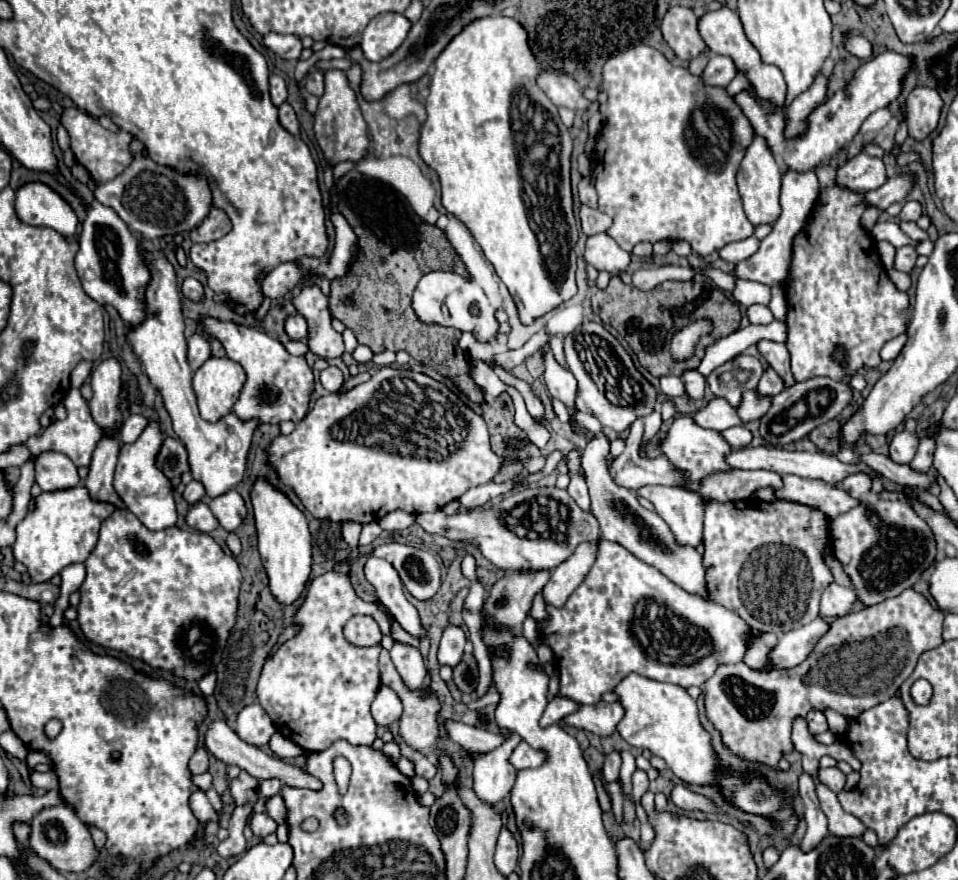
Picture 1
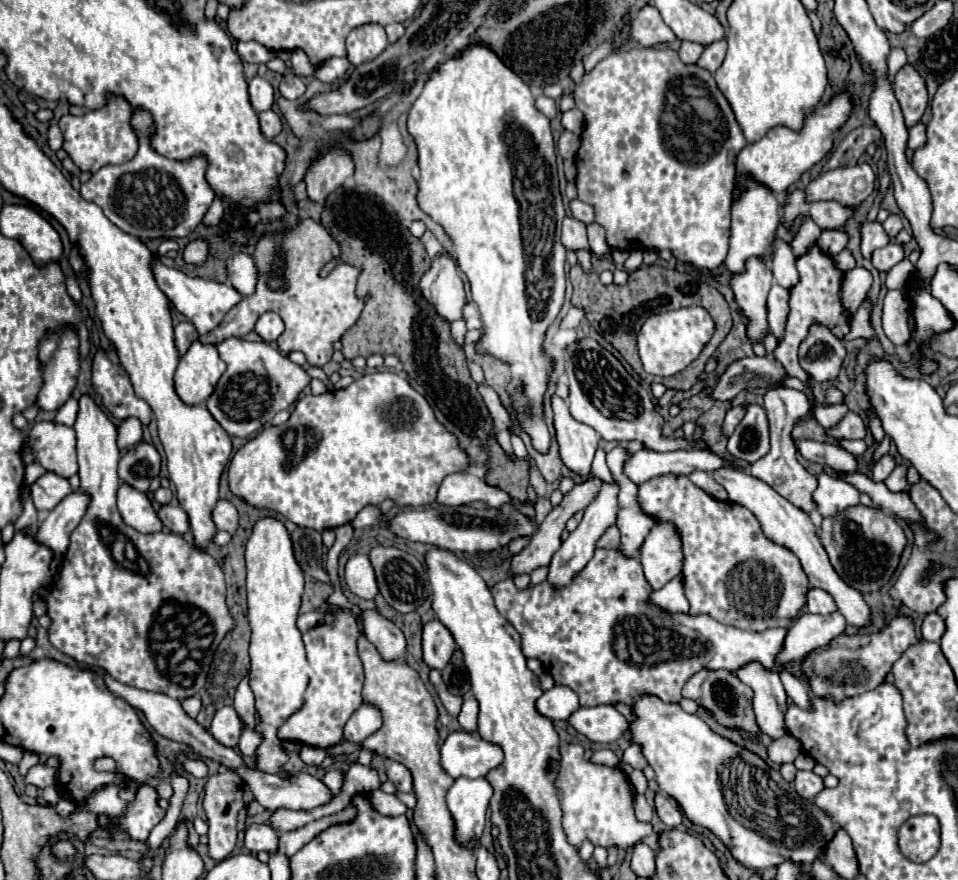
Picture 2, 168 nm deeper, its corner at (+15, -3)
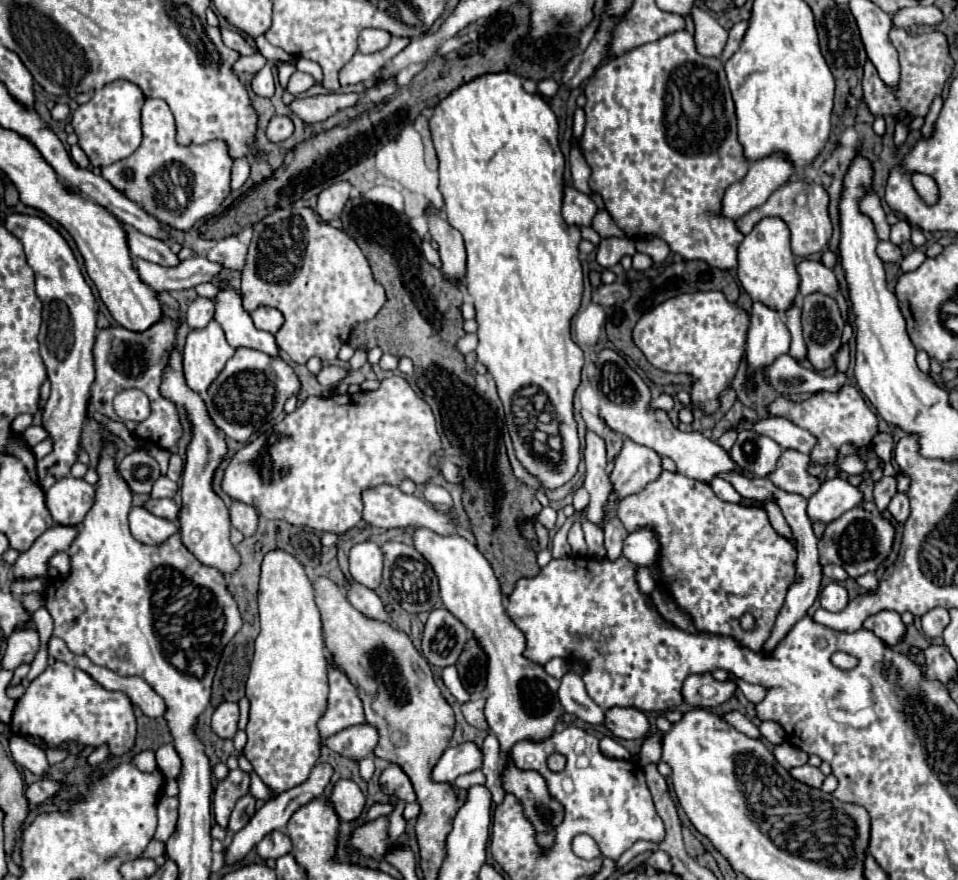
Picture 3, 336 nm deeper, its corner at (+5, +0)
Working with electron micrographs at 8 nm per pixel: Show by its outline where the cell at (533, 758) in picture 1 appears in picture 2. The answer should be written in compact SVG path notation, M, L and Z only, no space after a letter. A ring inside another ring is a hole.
M456 731L440 747L440 765L452 777L484 777L502 763L504 755L498 745L484 741L476 733Z

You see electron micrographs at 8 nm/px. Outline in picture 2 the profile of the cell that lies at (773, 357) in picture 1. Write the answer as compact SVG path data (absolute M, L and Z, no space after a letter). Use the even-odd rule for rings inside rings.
M776 387L776 389L770 389L764 395L764 409L768 413L768 427L770 427L770 445L772 445L772 449L770 449L770 453L766 457L762 457L754 465L750 465L750 471L752 471L754 477L758 477L764 483L768 483L776 493L780 493L792 505L796 505L804 513L810 513L810 511L816 509L816 505L812 501L812 493L816 489L816 477L810 475L798 463L796 447L794 447L794 441L792 441L792 435L790 435L796 419L800 419L802 415L806 415L810 411L808 409L808 399L806 399L804 393L798 393L796 389Z

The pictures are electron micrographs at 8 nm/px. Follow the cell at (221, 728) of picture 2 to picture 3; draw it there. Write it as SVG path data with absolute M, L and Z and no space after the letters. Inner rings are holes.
M222 702L214 716L212 716L212 730L220 738L234 738L238 732L238 704L236 702Z

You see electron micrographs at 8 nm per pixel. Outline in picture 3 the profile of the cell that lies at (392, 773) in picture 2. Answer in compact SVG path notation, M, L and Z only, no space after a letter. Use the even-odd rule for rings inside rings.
M390 764L382 776L380 776L380 786L386 794L394 794L406 802L414 802L416 800L416 792L412 788L410 778L404 774L404 770L398 764Z

